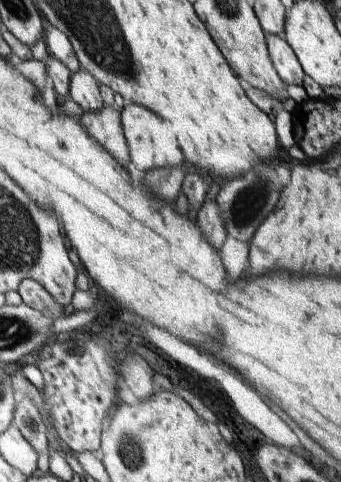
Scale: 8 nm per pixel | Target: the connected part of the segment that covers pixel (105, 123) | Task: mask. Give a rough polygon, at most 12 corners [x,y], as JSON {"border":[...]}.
{"border":[[121,110],[84,112],[84,127],[127,168]]}

